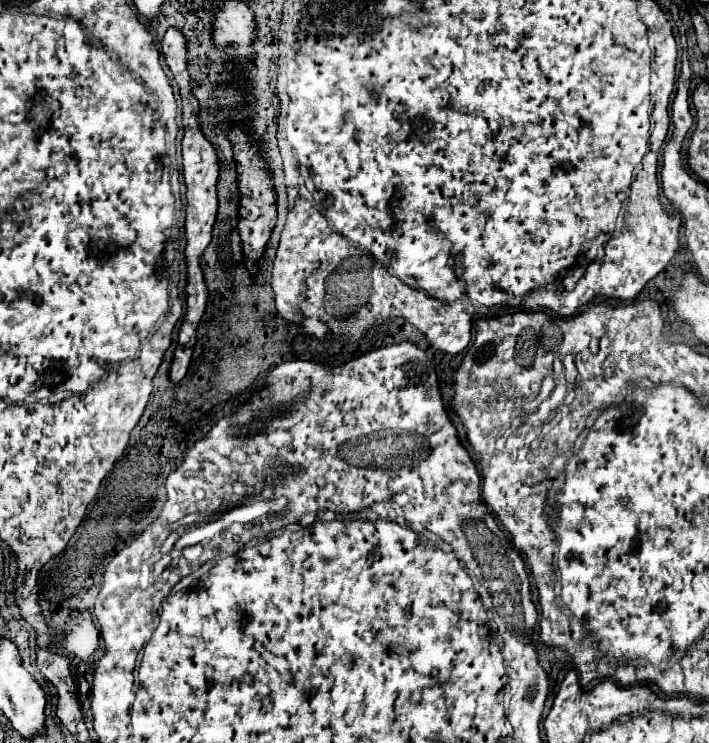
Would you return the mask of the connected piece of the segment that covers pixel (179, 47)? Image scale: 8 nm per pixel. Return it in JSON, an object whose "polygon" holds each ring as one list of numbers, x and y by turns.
{"polygon":[[168,28,162,40,162,52,168,66,186,66,186,38,178,28]]}

